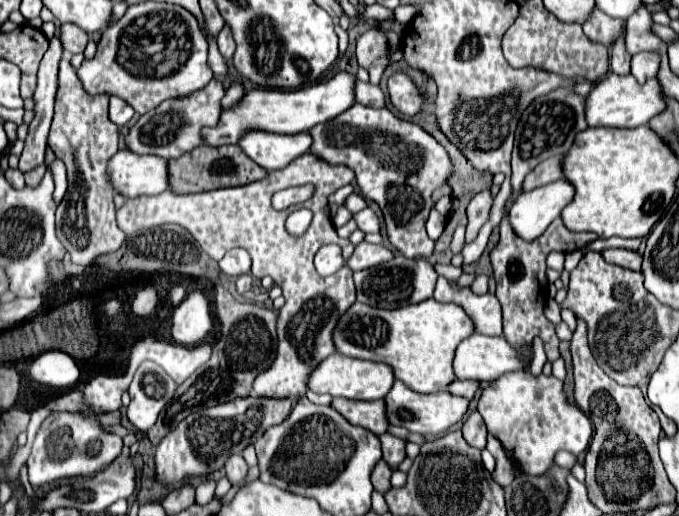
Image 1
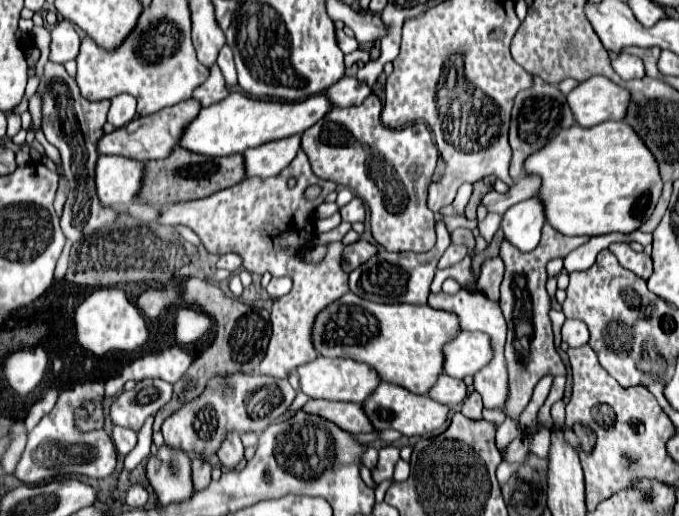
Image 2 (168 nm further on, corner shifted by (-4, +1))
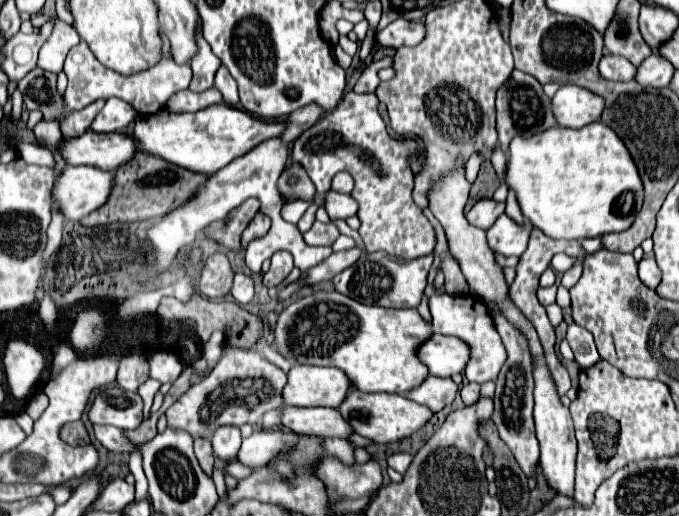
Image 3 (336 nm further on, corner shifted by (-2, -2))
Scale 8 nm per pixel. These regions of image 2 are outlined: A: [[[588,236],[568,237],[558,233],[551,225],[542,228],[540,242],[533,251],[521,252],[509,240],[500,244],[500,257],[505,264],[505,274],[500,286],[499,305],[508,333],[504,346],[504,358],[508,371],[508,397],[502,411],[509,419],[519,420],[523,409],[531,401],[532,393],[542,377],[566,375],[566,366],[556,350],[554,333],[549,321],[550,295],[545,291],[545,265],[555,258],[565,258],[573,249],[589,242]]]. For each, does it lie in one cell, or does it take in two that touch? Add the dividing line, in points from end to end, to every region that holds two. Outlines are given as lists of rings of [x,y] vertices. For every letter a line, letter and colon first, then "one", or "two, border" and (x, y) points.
A: one

